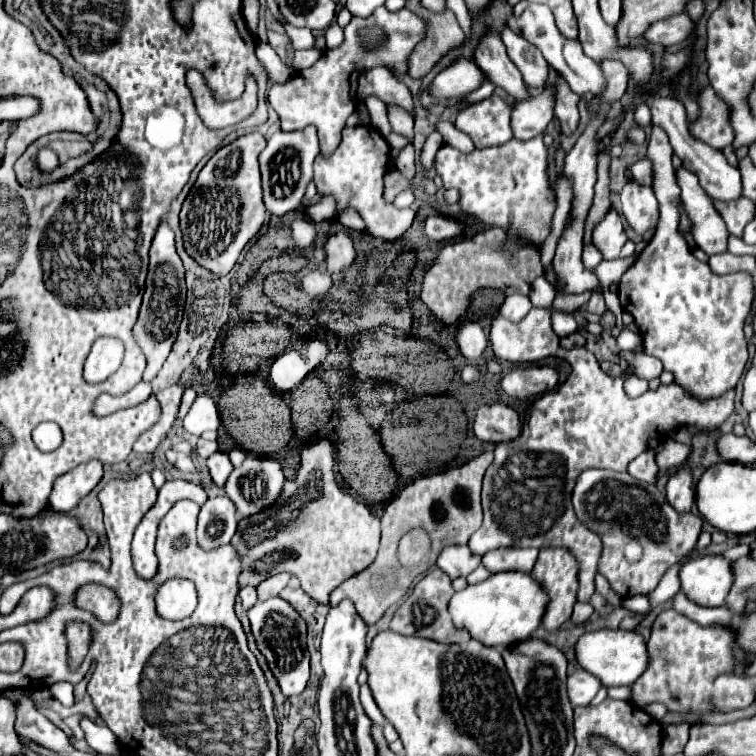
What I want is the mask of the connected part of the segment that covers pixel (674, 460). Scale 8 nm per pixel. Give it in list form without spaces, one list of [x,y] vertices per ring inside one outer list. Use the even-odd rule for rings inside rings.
[[[667,440],[665,446],[663,446],[663,450],[655,454],[659,470],[671,470],[671,468],[679,466],[687,458],[689,452],[691,452],[691,446],[683,446],[681,442]]]

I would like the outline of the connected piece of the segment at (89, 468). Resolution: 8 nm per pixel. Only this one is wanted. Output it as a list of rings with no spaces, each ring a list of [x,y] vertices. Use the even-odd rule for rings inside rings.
[[[91,460],[87,464],[77,466],[75,470],[59,476],[53,484],[53,492],[49,496],[51,510],[67,512],[75,508],[75,504],[87,496],[103,478],[103,464]]]

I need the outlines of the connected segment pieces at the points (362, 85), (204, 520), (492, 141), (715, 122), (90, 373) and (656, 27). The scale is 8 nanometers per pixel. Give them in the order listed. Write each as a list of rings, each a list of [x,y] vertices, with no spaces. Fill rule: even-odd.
[[[385,66],[365,70],[359,76],[359,98],[367,98],[371,94],[379,96],[385,104],[403,106],[409,114],[413,114],[413,99],[409,88]]]
[[[227,496],[209,498],[199,512],[197,542],[203,550],[215,550],[231,542],[237,530],[235,504]]]
[[[492,95],[472,104],[472,122],[465,122],[465,126],[456,128],[471,137],[475,148],[501,146],[513,138],[511,110],[513,110],[511,104]]]
[[[711,86],[699,92],[699,100],[701,100],[701,118],[689,124],[693,136],[701,138],[703,142],[709,142],[711,146],[717,146],[719,150],[733,144],[735,132],[729,122],[731,108],[725,104],[725,100],[719,98]]]
[[[103,336],[103,338],[95,340],[95,344],[89,352],[89,356],[93,354],[93,358],[87,356],[85,366],[83,366],[83,378],[91,384],[99,384],[99,382],[107,380],[121,366],[123,352],[125,352],[125,348],[119,338]]]
[[[673,14],[665,20],[653,22],[645,32],[643,38],[649,44],[661,44],[661,46],[673,46],[673,44],[685,44],[687,38],[693,32],[693,22],[687,18],[687,14]]]

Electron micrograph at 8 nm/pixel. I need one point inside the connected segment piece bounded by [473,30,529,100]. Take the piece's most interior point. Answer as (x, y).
(490, 54)

